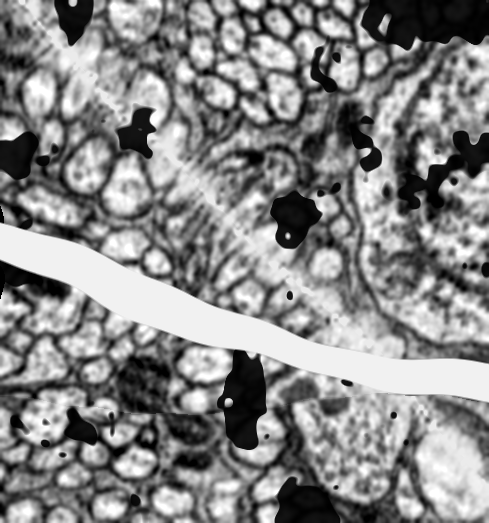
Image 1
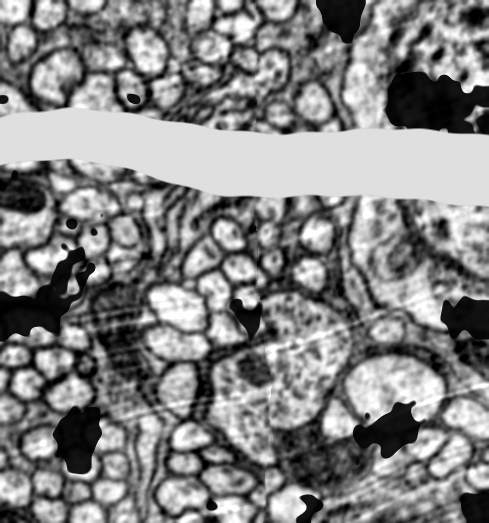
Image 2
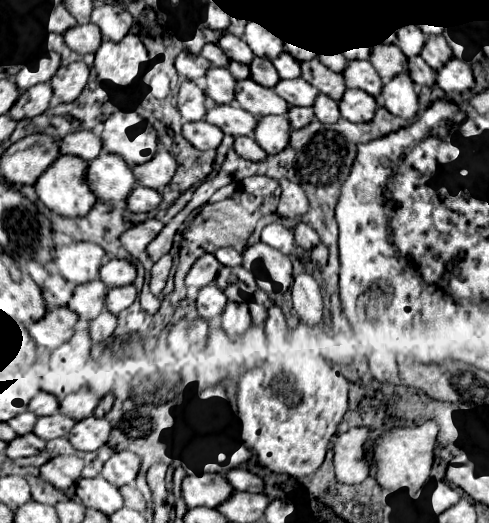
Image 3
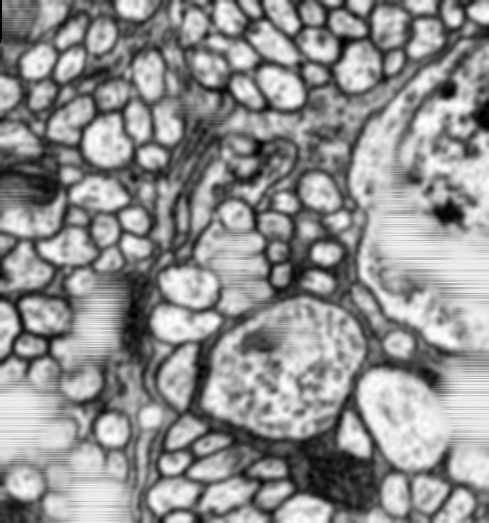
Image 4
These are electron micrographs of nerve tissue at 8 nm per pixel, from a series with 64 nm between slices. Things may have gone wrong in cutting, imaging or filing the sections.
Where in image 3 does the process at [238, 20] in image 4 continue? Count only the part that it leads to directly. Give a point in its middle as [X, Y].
[220, 82]

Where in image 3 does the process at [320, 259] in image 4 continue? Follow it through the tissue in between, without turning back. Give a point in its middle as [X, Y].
[307, 299]

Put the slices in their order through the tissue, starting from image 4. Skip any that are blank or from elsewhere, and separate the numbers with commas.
4, 2, 1, 3

